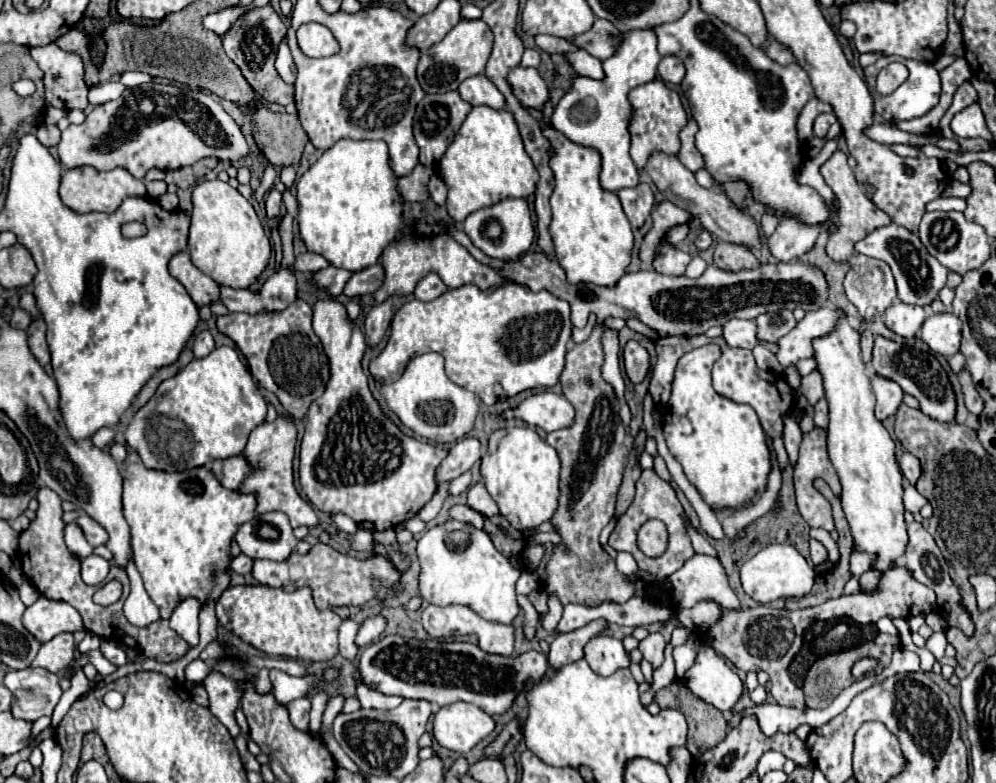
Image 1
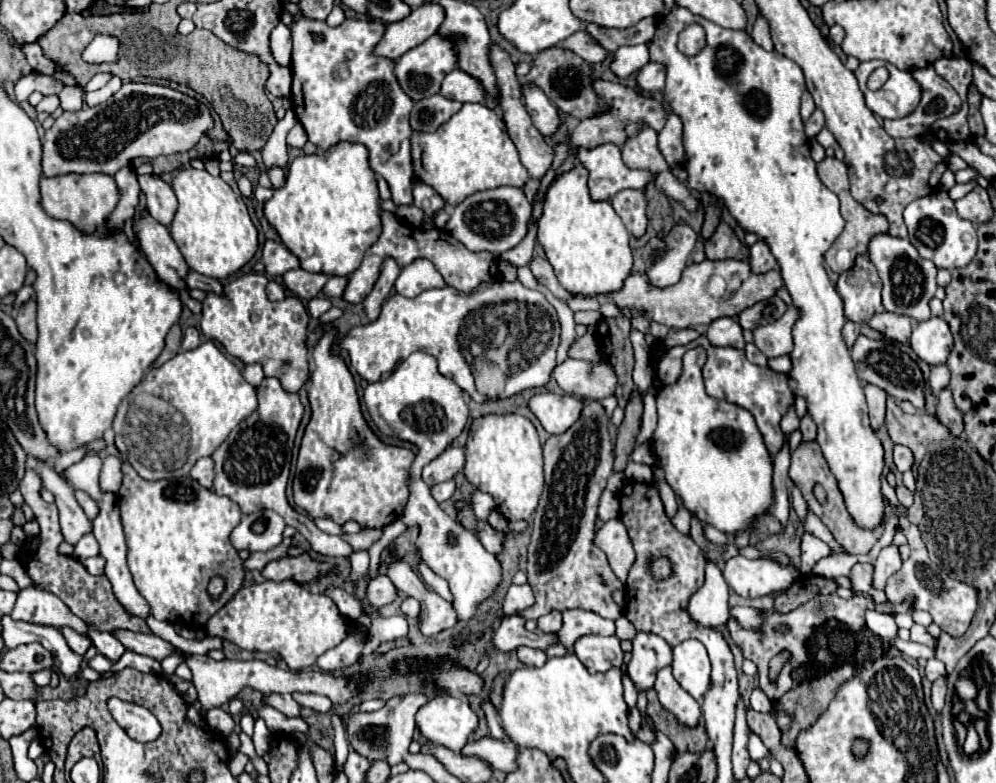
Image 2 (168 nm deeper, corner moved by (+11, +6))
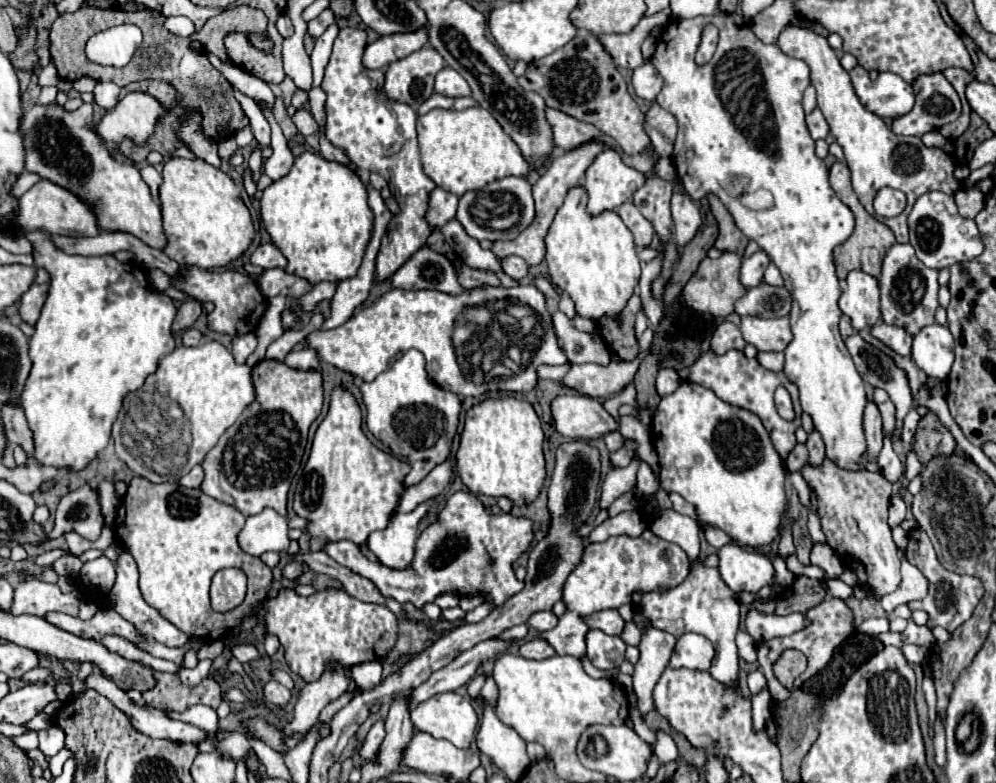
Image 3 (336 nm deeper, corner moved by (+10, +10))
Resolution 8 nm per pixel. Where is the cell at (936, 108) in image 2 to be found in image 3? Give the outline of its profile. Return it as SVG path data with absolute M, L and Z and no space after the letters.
M942 72L922 74L912 82L912 86L914 86L914 92L916 92L916 104L908 114L904 114L900 118L894 118L894 122L892 122L892 132L894 134L924 136L926 132L938 130L940 126L944 126L948 122L954 122L960 116L960 112L962 112L960 98L958 98L956 90L950 86L950 82L946 82Z

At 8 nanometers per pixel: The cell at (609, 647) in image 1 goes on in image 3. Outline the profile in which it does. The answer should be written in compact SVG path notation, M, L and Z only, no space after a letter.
M588 630L586 656L598 670L614 670L624 662L626 644L620 636L608 636L600 630Z

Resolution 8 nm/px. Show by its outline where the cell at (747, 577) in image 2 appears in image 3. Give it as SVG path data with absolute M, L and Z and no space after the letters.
M722 546L718 550L718 570L730 590L758 592L762 586L774 582L774 566L762 554L744 552L740 546Z

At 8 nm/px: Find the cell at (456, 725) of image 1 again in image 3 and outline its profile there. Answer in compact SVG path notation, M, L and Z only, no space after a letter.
M456 692L436 694L420 702L410 716L416 730L450 740L456 748L468 748L478 726L478 716L470 700Z

